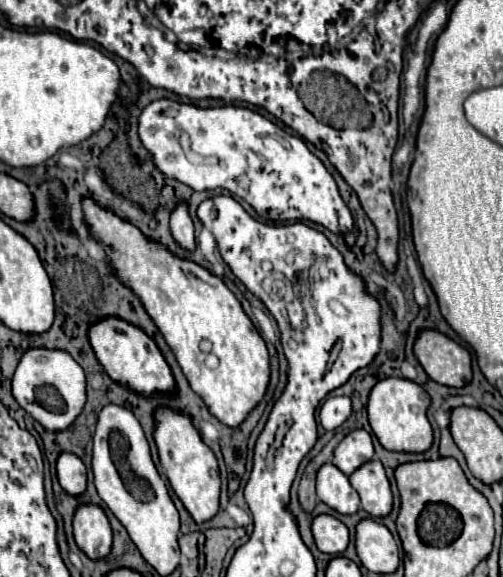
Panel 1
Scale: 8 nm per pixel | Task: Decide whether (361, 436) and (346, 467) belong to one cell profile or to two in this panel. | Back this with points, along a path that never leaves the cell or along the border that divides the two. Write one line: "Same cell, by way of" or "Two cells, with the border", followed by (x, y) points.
Same cell, by way of (342, 462)

